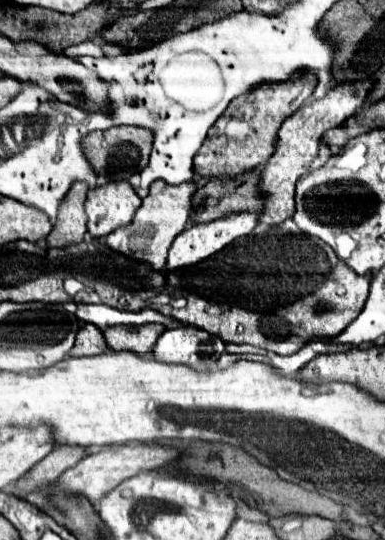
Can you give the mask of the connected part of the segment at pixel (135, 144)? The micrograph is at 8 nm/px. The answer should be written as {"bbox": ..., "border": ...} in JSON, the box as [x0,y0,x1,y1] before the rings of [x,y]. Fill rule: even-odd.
{"bbox":[84,127,152,179],"border":[[[112,127],[106,131],[92,131],[84,137],[84,155],[88,159],[88,163],[92,165],[92,169],[96,171],[96,175],[106,177],[106,179],[114,179],[114,175],[134,175],[140,173],[140,169],[144,169],[148,165],[148,157],[152,151],[152,135],[148,135],[148,131],[144,129],[136,129],[136,127]]]}

